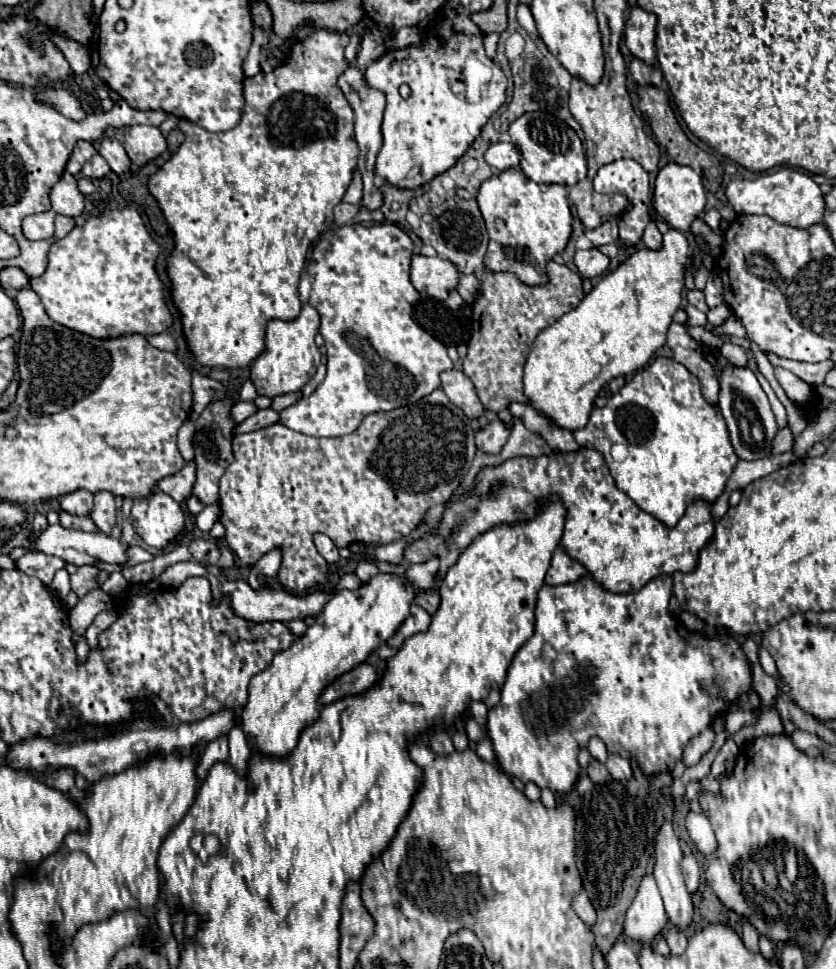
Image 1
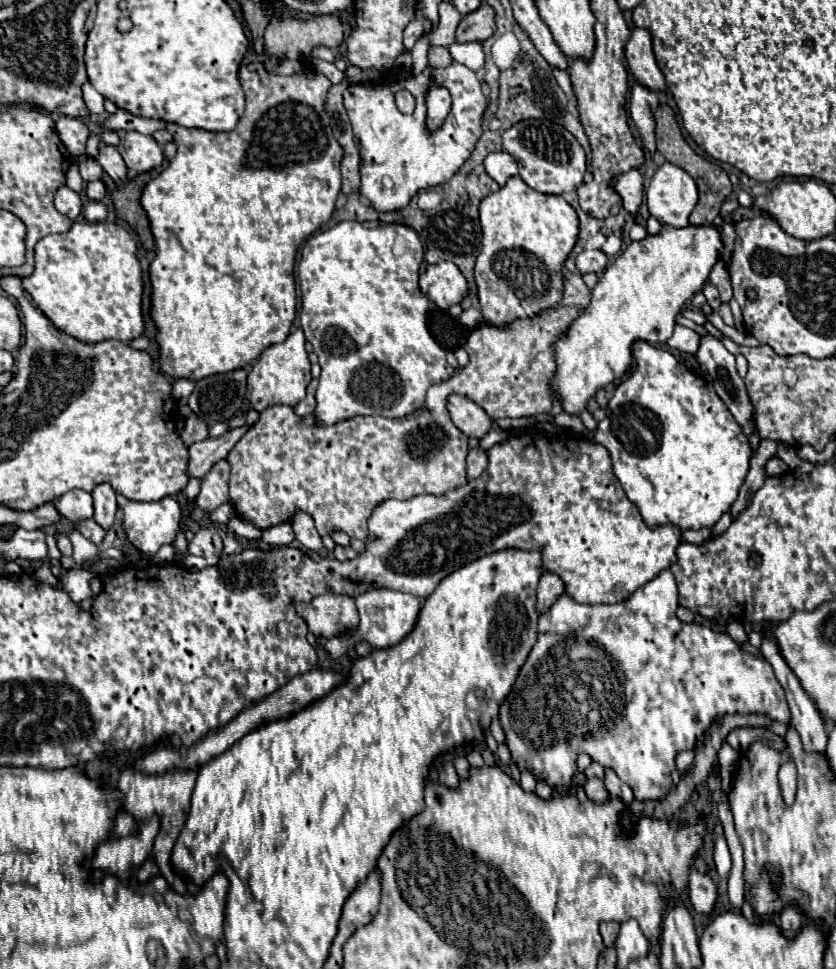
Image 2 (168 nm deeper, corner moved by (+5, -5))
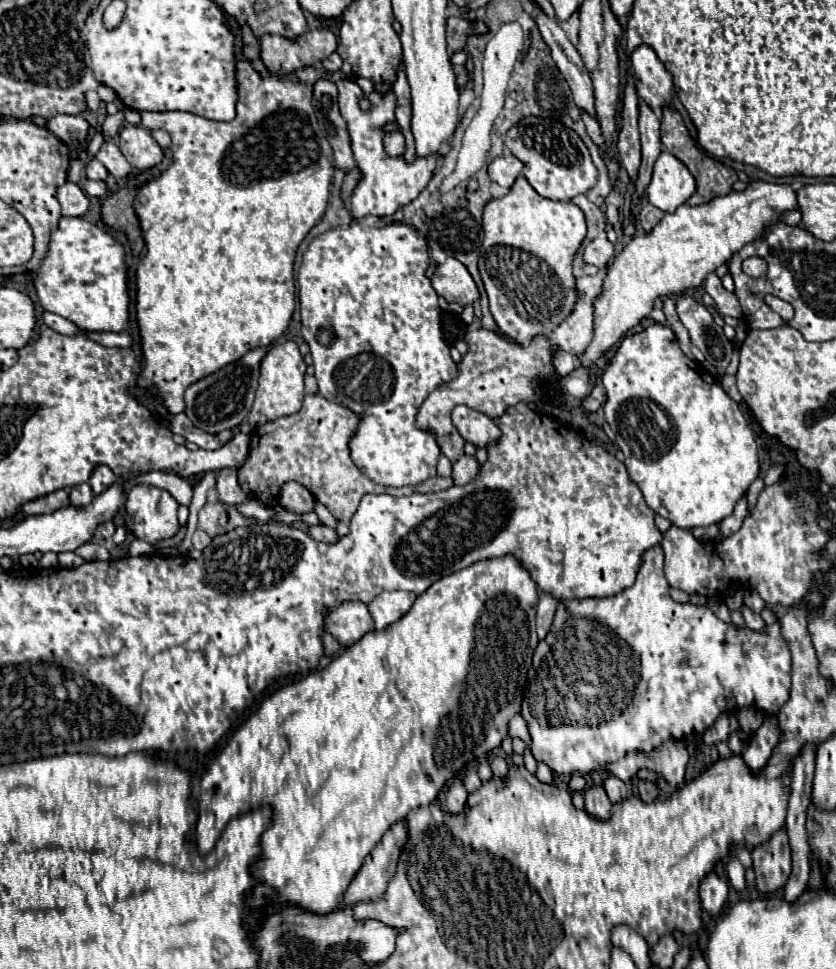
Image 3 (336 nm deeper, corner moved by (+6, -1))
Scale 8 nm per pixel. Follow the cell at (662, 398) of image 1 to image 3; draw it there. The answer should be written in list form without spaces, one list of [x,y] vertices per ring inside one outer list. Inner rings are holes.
[[[653,324],[643,332],[625,336],[603,372],[607,392],[605,420],[615,432],[615,440],[625,454],[625,468],[631,482],[639,486],[647,506],[671,520],[679,528],[697,528],[719,524],[733,512],[737,500],[747,492],[753,478],[759,474],[757,442],[753,430],[719,380],[703,372],[679,348],[673,330],[665,324]]]

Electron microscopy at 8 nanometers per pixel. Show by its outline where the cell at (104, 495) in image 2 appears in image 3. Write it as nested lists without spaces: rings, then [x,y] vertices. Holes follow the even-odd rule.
[[[97,466],[95,472],[89,478],[89,486],[93,488],[93,492],[99,496],[103,494],[103,490],[107,490],[109,486],[113,486],[117,482],[117,476],[111,472],[111,468],[107,466]]]

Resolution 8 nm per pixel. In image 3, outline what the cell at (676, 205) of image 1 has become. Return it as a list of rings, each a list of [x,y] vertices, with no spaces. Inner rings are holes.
[[[661,152],[653,166],[653,178],[647,186],[647,200],[663,210],[675,212],[695,192],[695,178],[687,166],[669,152]]]

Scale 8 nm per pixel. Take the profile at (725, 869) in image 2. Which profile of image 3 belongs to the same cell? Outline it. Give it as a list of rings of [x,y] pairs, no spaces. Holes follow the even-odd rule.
[[[729,856],[727,860],[727,876],[729,876],[729,882],[735,890],[745,890],[745,868],[743,864],[737,860],[737,856]]]

